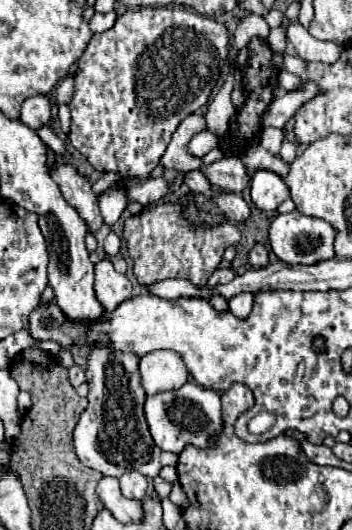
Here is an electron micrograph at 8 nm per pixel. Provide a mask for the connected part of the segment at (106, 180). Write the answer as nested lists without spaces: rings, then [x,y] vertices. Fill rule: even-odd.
[[[114,172],[104,174],[92,186],[92,190],[96,195],[100,195],[105,190],[109,189],[113,184],[120,181],[119,176]]]

